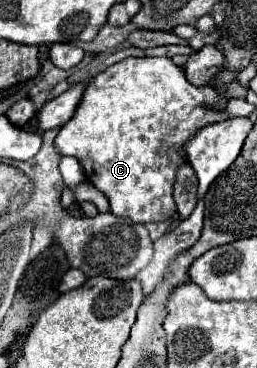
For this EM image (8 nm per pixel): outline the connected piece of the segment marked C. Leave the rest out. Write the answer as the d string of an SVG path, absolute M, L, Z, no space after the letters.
M127 57L97 73L85 87L75 115L61 127L55 149L61 155L73 155L85 169L87 179L103 191L111 203L111 213L129 217L135 223L159 223L175 213L173 183L175 171L185 161L183 143L201 127L225 121L229 115L217 107L225 103L209 85L195 87L187 81L181 67L169 57Z

